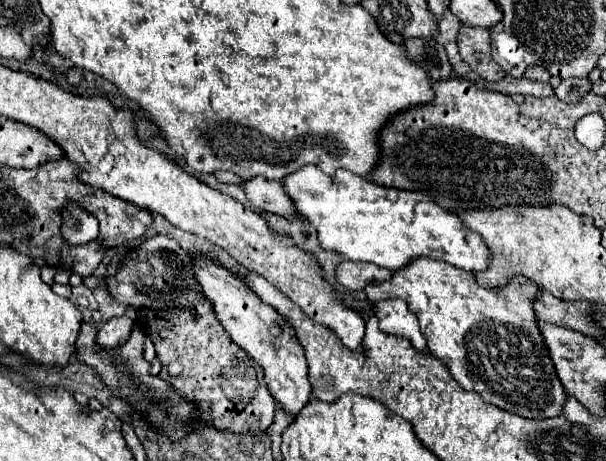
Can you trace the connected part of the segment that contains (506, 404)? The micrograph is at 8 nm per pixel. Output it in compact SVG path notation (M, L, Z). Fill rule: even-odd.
M419 257L407 267L395 271L395 275L389 281L369 285L365 293L371 303L393 297L403 299L409 305L411 313L419 319L419 327L429 351L437 359L447 363L453 379L461 387L479 393L487 403L527 419L547 419L559 417L563 413L563 399L567 397L567 393L557 377L555 365L551 361L549 349L539 331L537 317L533 311L533 301L539 295L539 287L523 275L513 277L503 289L483 289L477 285L475 275L471 271L433 261L429 257Z

